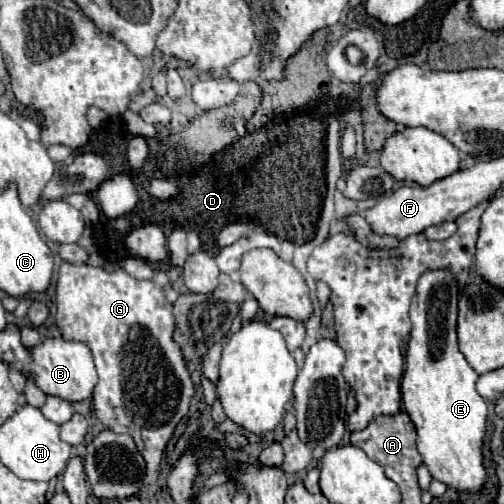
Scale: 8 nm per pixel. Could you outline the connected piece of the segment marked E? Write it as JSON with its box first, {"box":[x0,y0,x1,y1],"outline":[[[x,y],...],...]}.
{"box":[402,270,488,492],"outline":[[[448,270],[426,272],[410,308],[412,334],[406,350],[406,372],[402,378],[404,410],[416,426],[418,452],[432,478],[458,492],[480,492],[488,484],[484,468],[484,436],[488,404],[476,392],[478,374],[458,350],[456,340],[456,280]]]}

